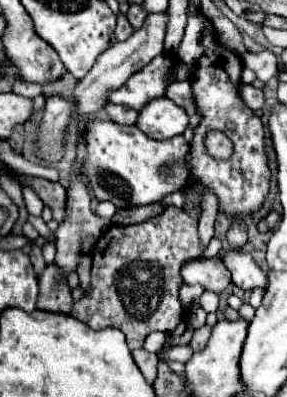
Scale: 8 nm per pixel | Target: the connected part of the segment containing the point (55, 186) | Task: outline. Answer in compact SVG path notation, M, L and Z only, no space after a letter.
M25 177L25 183L29 183L35 189L35 193L43 199L43 203L49 205L49 209L53 211L53 219L57 223L63 223L67 189L61 183L53 183L41 177Z

